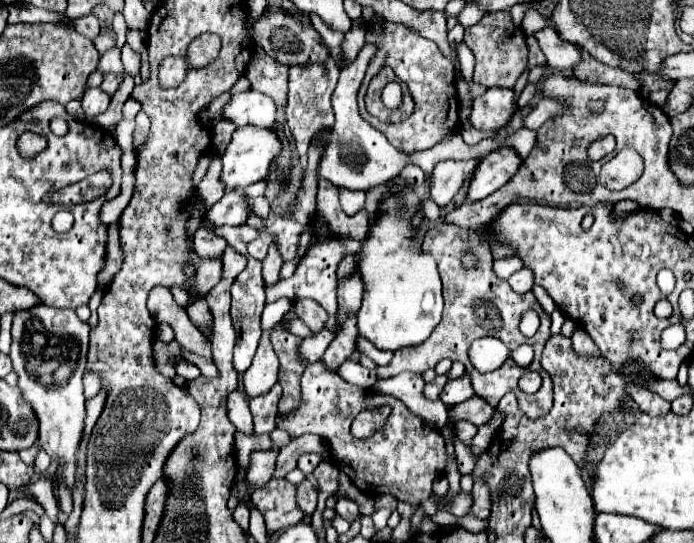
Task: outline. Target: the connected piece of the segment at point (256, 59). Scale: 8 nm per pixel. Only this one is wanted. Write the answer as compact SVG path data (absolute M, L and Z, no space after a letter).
M255 47L251 55L251 65L247 67L247 79L251 81L253 91L267 93L279 111L287 109L287 65L281 65L269 57L261 47Z

